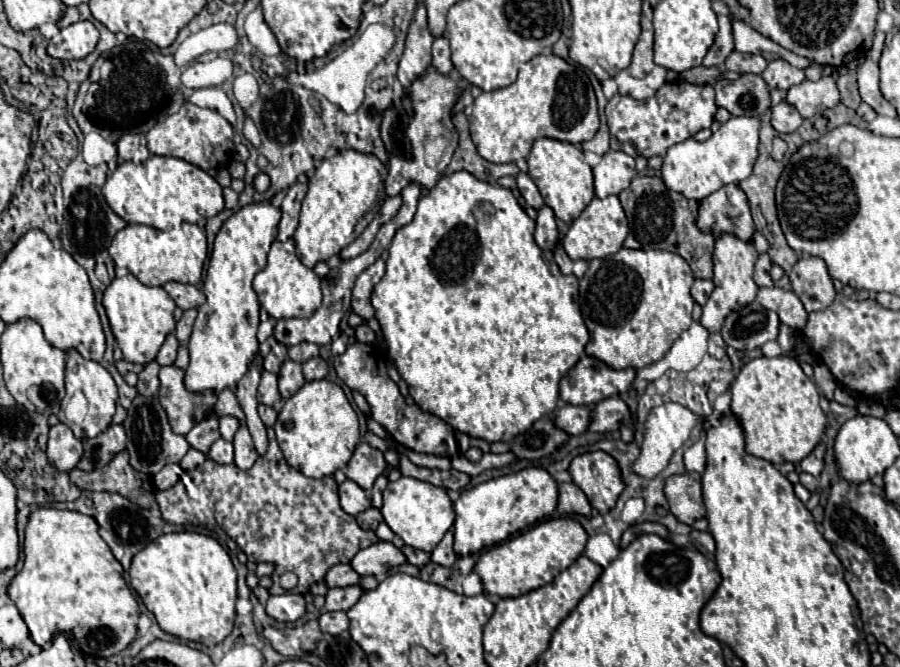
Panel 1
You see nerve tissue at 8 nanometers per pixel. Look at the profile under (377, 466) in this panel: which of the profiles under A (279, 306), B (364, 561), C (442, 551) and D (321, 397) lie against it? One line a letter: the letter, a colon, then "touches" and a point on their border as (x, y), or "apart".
A: apart
B: apart
C: apart
D: touches (352, 453)

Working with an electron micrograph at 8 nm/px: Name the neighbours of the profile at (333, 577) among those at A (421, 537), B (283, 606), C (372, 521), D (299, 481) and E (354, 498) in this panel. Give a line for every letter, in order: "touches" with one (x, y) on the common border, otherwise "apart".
A: apart
B: apart
C: apart
D: touches (334, 565)
E: apart

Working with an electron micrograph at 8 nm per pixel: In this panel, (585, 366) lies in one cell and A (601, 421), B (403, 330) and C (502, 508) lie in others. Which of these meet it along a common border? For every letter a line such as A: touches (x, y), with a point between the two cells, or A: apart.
A: touches (606, 397)
B: touches (566, 373)
C: apart

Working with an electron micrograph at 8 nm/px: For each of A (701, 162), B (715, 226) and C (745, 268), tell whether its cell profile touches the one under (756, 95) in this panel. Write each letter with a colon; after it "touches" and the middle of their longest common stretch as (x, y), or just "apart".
A: touches (746, 115)
B: apart
C: apart

